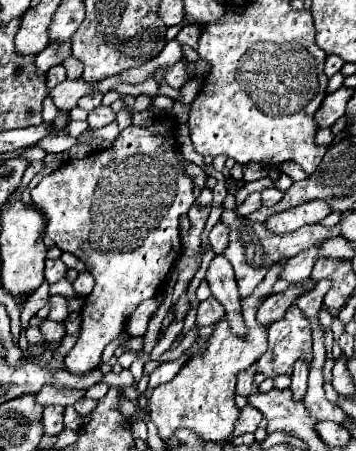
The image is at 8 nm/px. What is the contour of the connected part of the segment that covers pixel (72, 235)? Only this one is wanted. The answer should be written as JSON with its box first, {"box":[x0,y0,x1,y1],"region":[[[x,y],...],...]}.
{"box":[32,120,194,374],"region":[[[160,120],[148,128],[128,126],[108,150],[92,152],[82,160],[70,160],[56,172],[44,176],[40,184],[32,188],[32,204],[44,214],[46,220],[46,236],[52,238],[60,250],[80,258],[96,282],[82,308],[78,340],[64,360],[72,374],[84,374],[90,368],[96,368],[100,364],[104,346],[124,332],[124,322],[130,318],[136,306],[142,300],[154,298],[160,286],[166,282],[166,274],[182,256],[178,220],[194,202],[192,188],[192,178],[184,174],[176,160],[174,124],[170,120]]]}

